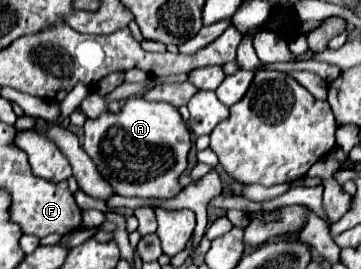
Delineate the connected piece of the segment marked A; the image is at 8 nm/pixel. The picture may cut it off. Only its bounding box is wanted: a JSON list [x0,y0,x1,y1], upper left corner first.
[83,96,191,198]

